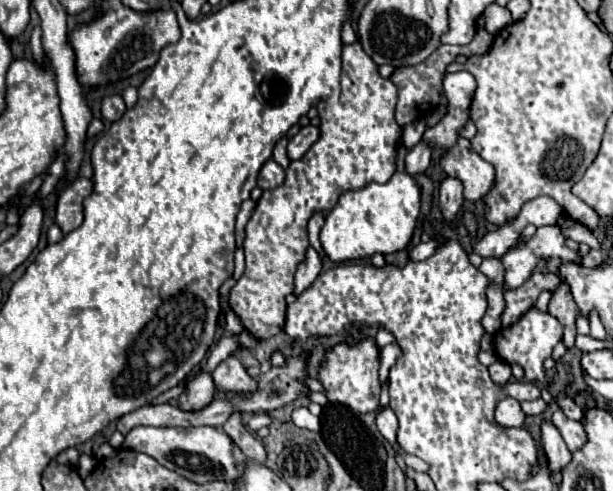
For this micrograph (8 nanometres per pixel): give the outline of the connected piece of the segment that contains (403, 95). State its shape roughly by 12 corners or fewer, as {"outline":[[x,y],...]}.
{"outline":[[492,36],[470,46],[436,48],[416,66],[400,66],[396,122],[406,126],[448,104],[442,80],[458,54],[486,54]]}

